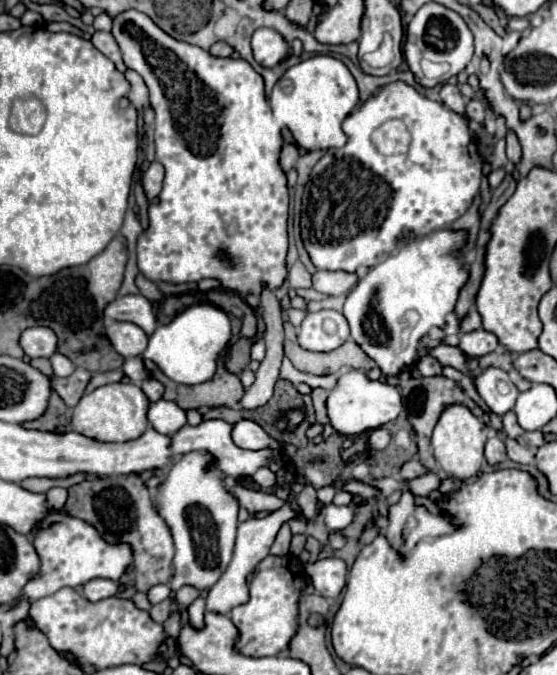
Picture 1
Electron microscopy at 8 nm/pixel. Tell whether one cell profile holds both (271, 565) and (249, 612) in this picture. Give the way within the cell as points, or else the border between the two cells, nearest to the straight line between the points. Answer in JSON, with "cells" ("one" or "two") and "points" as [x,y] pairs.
{"cells":"one","points":[[269,603]]}

